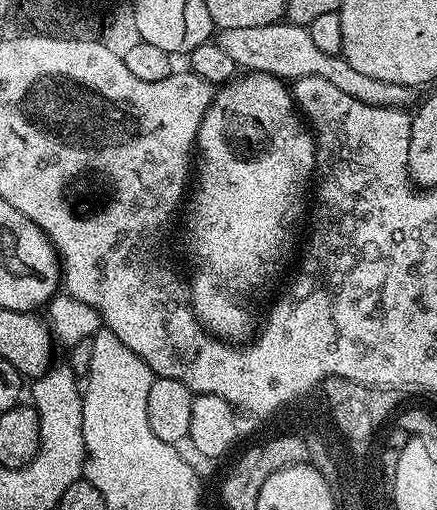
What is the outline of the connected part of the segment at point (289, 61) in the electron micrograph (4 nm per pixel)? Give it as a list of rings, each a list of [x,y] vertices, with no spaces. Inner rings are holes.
[[[278,22],[267,26],[246,26],[240,30],[220,29],[216,33],[215,43],[223,46],[226,54],[237,63],[238,69],[245,72],[262,72],[277,76],[280,80],[292,82],[304,76],[327,78],[343,94],[351,94],[351,98],[359,98],[364,104],[384,104],[386,108],[409,106],[415,95],[414,89],[405,88],[401,84],[379,82],[379,78],[367,78],[367,74],[359,74],[344,56],[328,56],[315,46],[308,27],[303,24]]]

